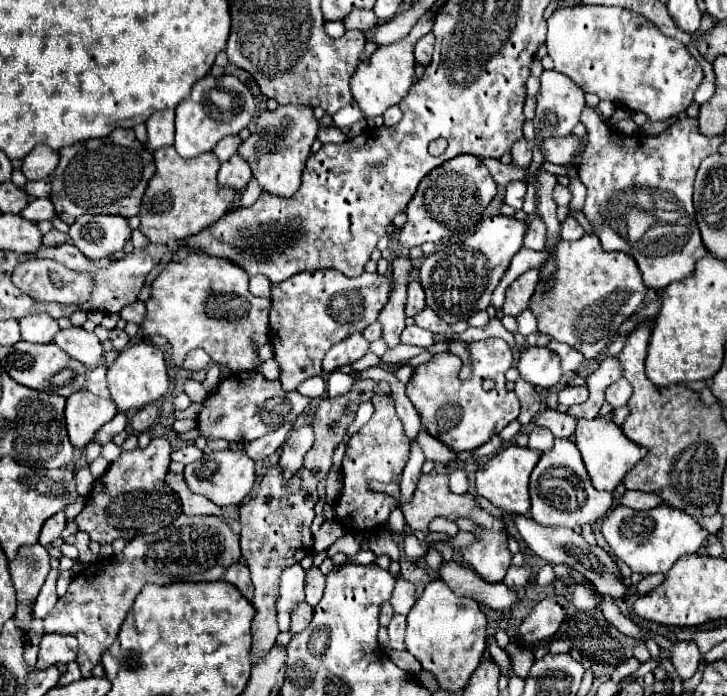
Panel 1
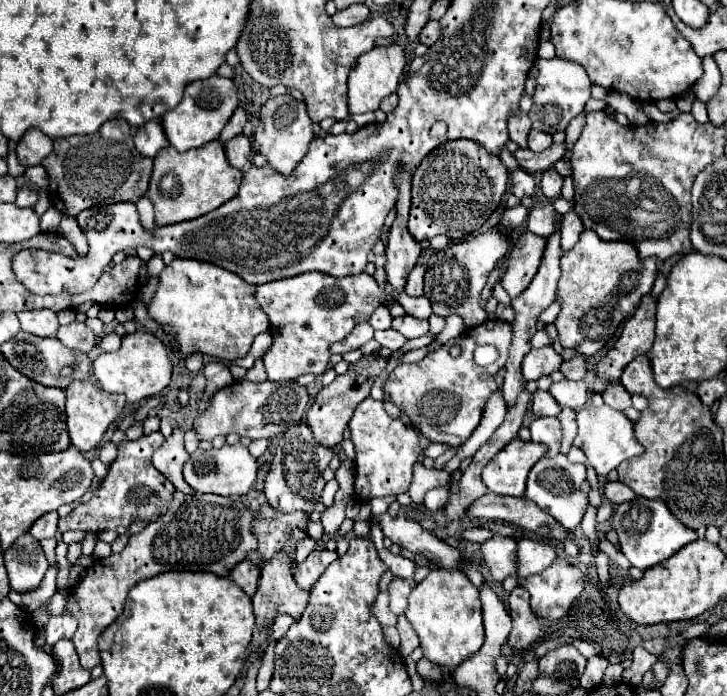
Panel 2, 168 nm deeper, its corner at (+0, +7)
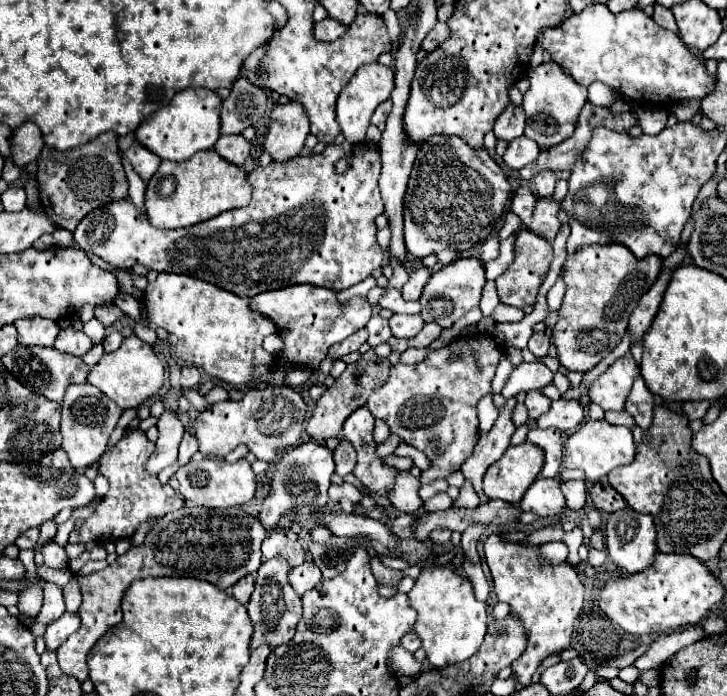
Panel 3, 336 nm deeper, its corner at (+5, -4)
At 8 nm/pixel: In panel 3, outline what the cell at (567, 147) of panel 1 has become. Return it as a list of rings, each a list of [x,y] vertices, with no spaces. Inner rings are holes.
[[[523,135],[519,139],[513,139],[507,145],[503,161],[509,169],[521,169],[521,167],[533,163],[537,159],[537,155],[539,155],[539,145]]]

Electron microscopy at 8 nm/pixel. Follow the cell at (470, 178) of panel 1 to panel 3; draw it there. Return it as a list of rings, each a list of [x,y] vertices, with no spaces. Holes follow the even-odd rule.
[[[433,135],[427,143],[419,145],[417,159],[413,171],[409,175],[409,187],[403,203],[403,219],[405,219],[405,247],[413,257],[425,257],[431,253],[439,253],[443,249],[453,251],[469,251],[481,245],[487,237],[493,235],[497,221],[503,217],[507,199],[511,193],[511,185],[501,171],[501,167],[489,157],[485,149],[469,147],[461,137]]]

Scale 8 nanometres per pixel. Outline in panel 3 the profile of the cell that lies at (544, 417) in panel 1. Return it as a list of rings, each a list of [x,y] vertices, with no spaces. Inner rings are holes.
[[[529,391],[527,393],[527,399],[525,399],[525,405],[529,409],[529,417],[531,419],[537,419],[539,415],[543,415],[543,413],[549,411],[551,399],[547,399],[541,391]]]

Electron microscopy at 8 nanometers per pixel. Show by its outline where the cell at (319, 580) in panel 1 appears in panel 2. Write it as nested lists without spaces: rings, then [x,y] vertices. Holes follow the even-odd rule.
[[[330,550],[310,552],[310,556],[308,556],[302,564],[298,564],[298,568],[296,568],[296,572],[294,572],[296,584],[298,584],[302,590],[310,592],[312,586],[318,582],[318,578],[324,574],[326,566],[332,564],[336,558],[338,558],[336,552],[330,552]]]

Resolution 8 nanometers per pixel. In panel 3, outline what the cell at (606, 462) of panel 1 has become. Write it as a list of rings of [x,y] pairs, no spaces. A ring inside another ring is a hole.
[[[589,419],[585,425],[581,425],[581,429],[571,433],[565,443],[565,467],[581,469],[585,473],[585,481],[589,483],[597,483],[611,469],[619,465],[629,465],[633,459],[635,459],[635,443],[631,431],[627,427],[615,427],[605,419],[601,421]]]

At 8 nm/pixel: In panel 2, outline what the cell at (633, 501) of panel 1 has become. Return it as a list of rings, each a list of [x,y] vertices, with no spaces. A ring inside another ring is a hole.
[[[606,482],[604,484],[604,496],[612,502],[612,504],[622,504],[626,500],[634,500],[636,494],[622,482]]]

